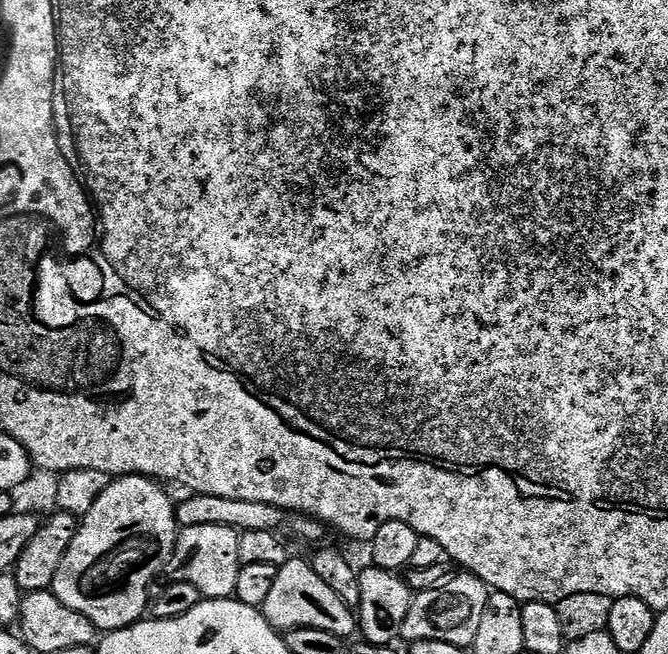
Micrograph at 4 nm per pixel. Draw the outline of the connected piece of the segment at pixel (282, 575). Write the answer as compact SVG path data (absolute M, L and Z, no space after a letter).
M289 558L285 564L279 565L278 578L274 578L274 586L270 590L270 595L266 598L262 611L265 618L272 623L272 627L277 630L313 628L314 630L326 630L335 636L348 638L351 637L351 632L355 633L358 628L357 613L348 608L346 602L342 602L342 598L338 598L338 594L334 594L334 590L330 590L330 586L326 586L326 582L322 582L322 578L318 578L318 574L313 570L307 559Z

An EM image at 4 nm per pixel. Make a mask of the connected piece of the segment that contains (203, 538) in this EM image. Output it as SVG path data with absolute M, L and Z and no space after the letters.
M190 526L180 528L176 549L170 558L166 576L171 583L190 582L205 600L226 600L235 597L241 562L238 546L241 533L230 526Z

